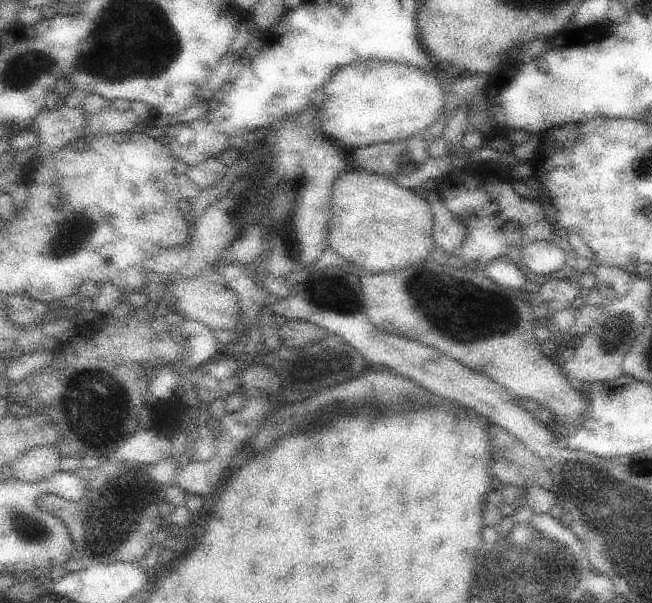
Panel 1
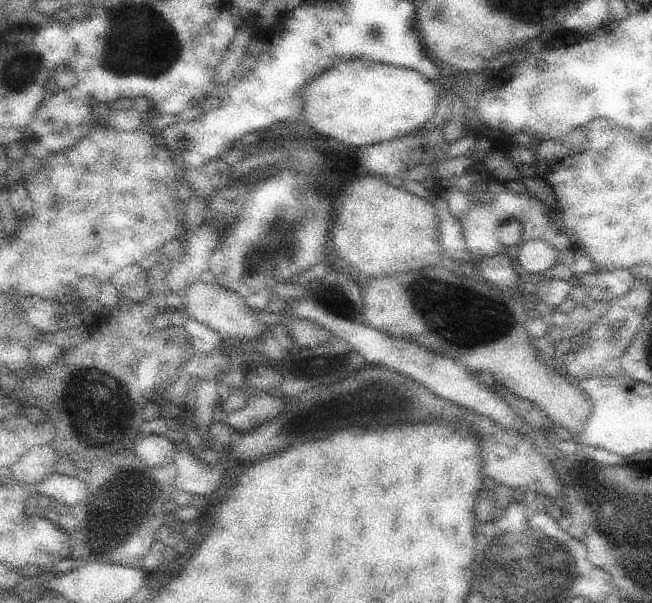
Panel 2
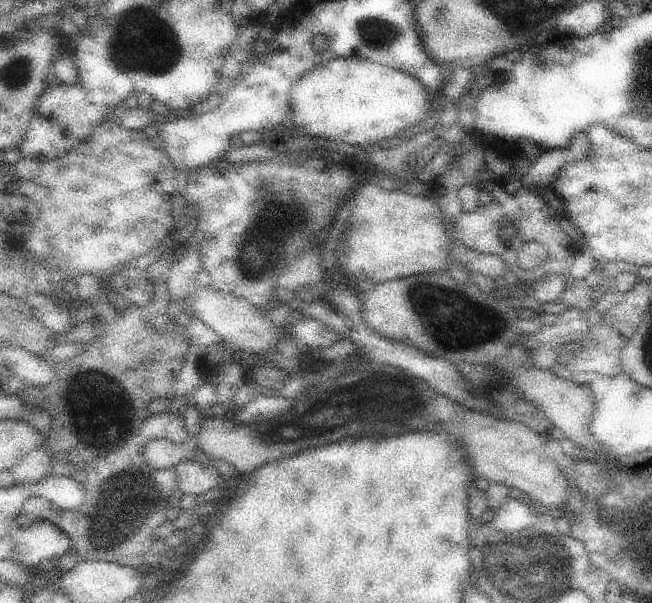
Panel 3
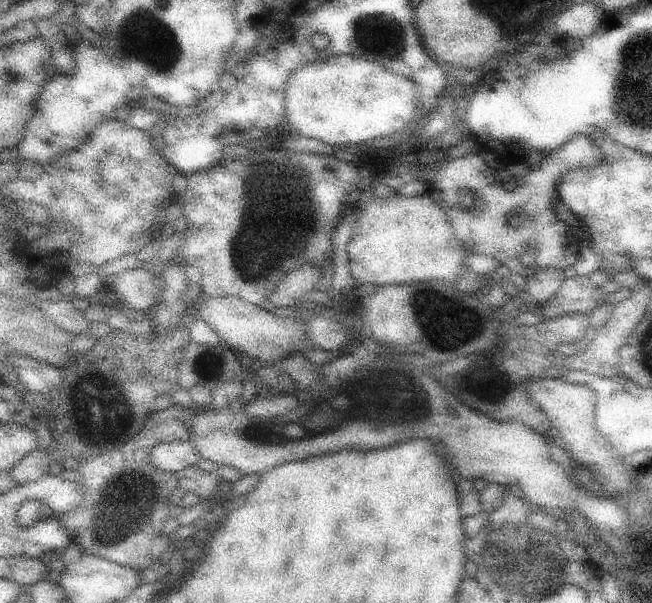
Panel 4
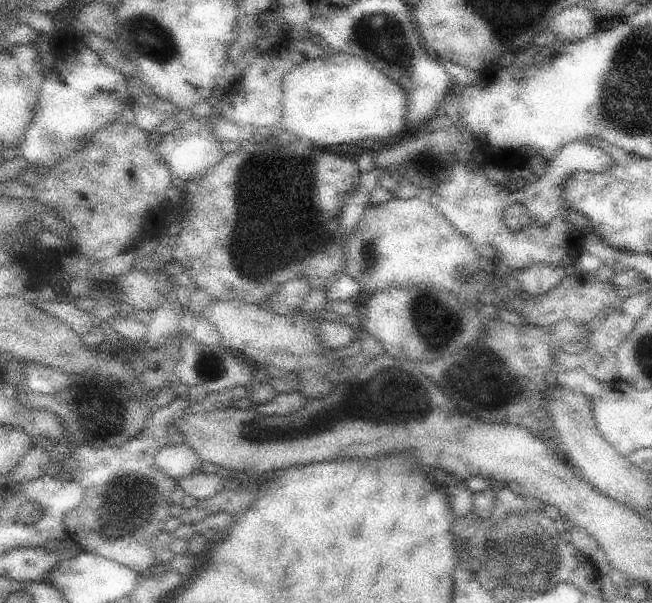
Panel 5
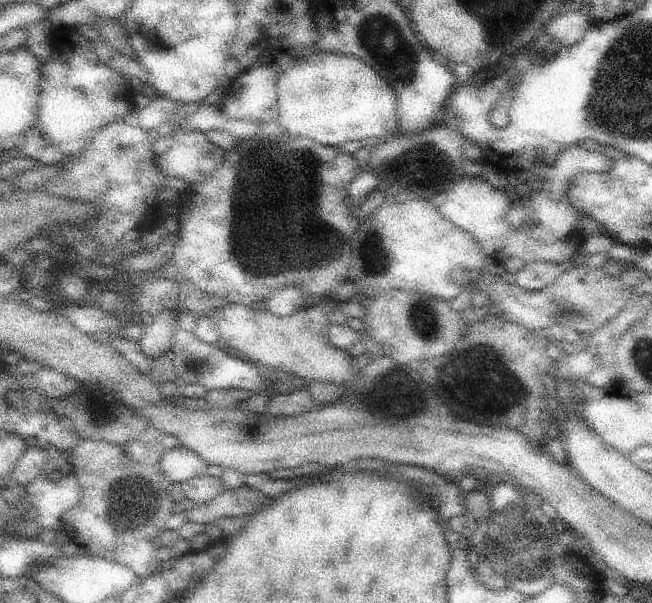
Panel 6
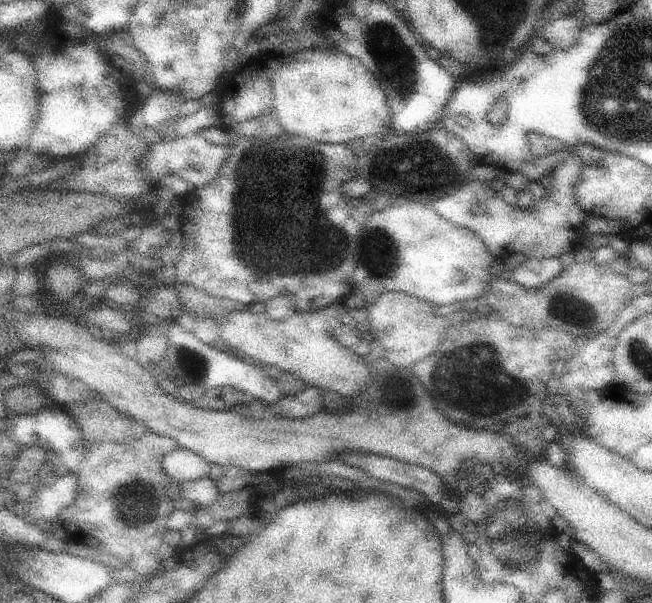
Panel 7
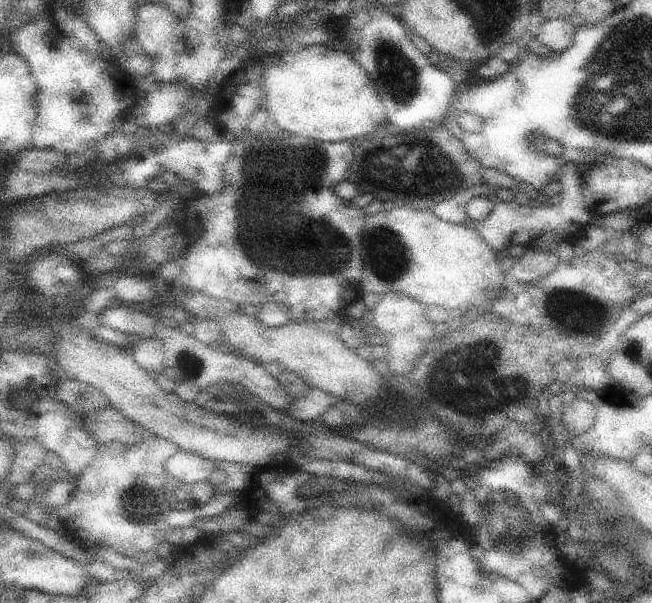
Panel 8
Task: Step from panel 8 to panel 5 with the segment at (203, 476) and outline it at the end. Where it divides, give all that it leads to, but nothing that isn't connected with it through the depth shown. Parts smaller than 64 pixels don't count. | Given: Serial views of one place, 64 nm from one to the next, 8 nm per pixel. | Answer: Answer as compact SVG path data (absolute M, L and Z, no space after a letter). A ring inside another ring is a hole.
M186 443L174 446L162 446L156 454L156 464L160 466L170 478L176 482L180 478L186 478L192 472L202 471L203 462L201 458Z

